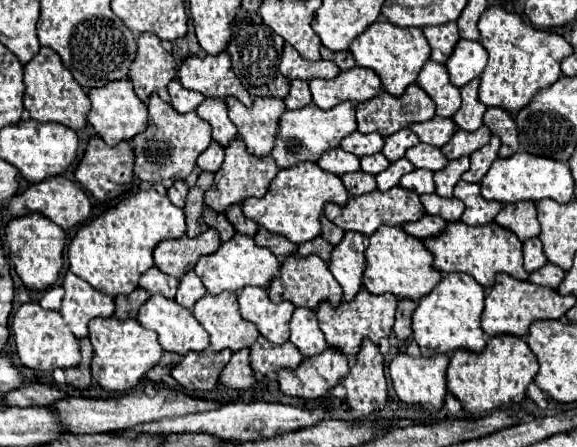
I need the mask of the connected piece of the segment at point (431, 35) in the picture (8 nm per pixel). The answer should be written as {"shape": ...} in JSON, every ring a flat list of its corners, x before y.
{"shape":[[447,22,447,24,439,24,439,26,425,26,423,34,425,34,427,42,431,44,431,60,445,64,455,48,455,44,459,42,457,22]]}

